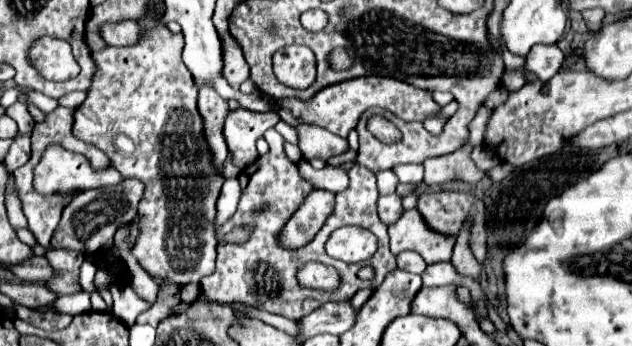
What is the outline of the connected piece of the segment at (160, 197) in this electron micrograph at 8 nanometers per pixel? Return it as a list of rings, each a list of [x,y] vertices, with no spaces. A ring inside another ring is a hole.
[[[152,27],[136,45],[106,47],[92,53],[96,75],[86,101],[74,113],[72,129],[78,139],[104,151],[124,177],[136,177],[144,183],[146,193],[138,207],[140,231],[144,231],[144,269],[150,275],[172,279],[178,285],[198,283],[204,275],[214,271],[216,199],[224,183],[224,175],[212,163],[212,151],[196,107],[198,87],[180,57],[182,47],[184,39],[180,33],[170,33],[166,27]]]

